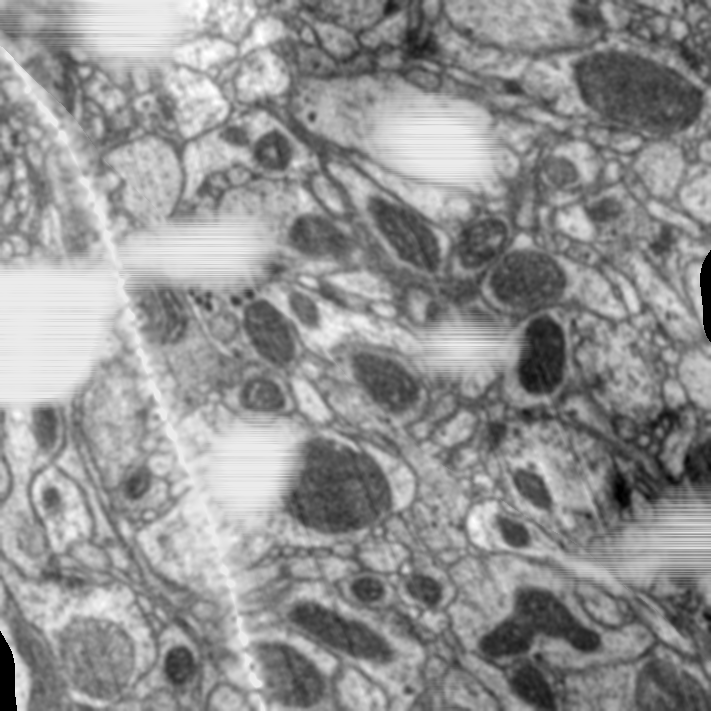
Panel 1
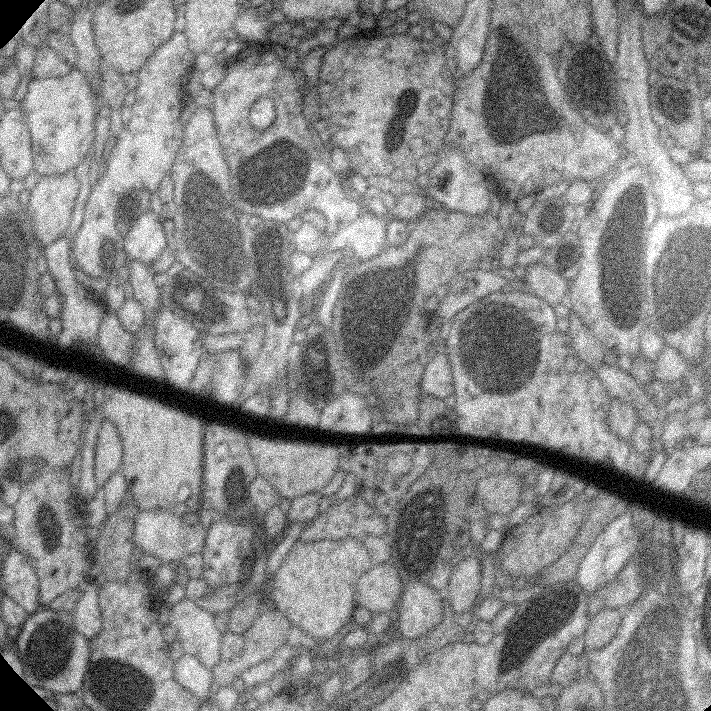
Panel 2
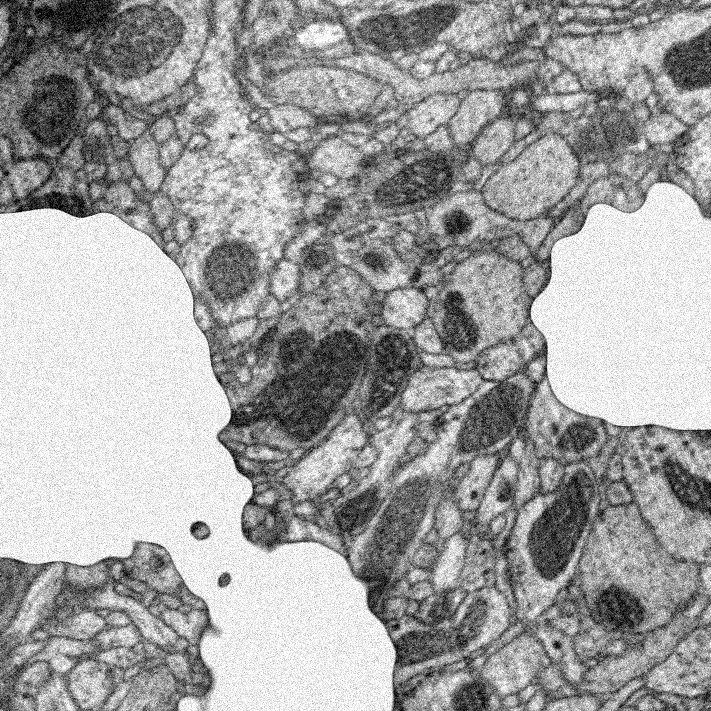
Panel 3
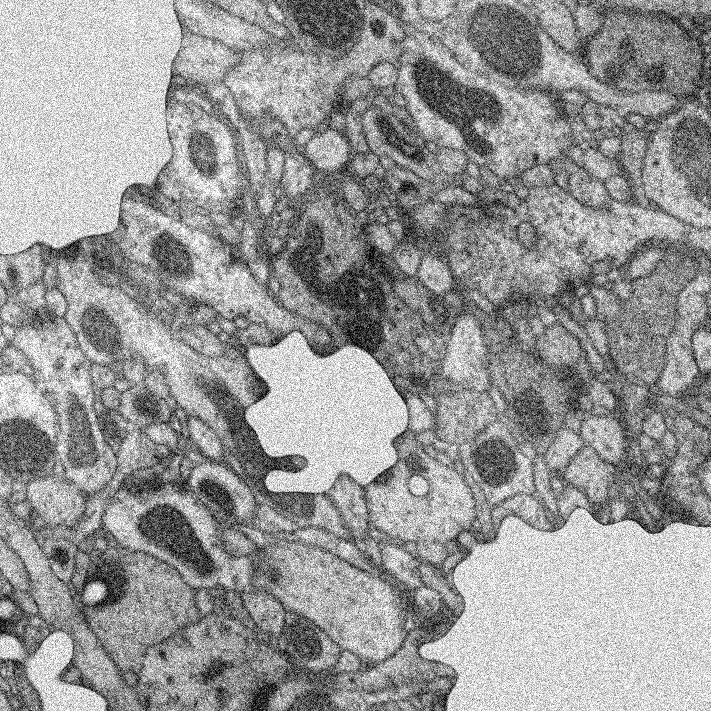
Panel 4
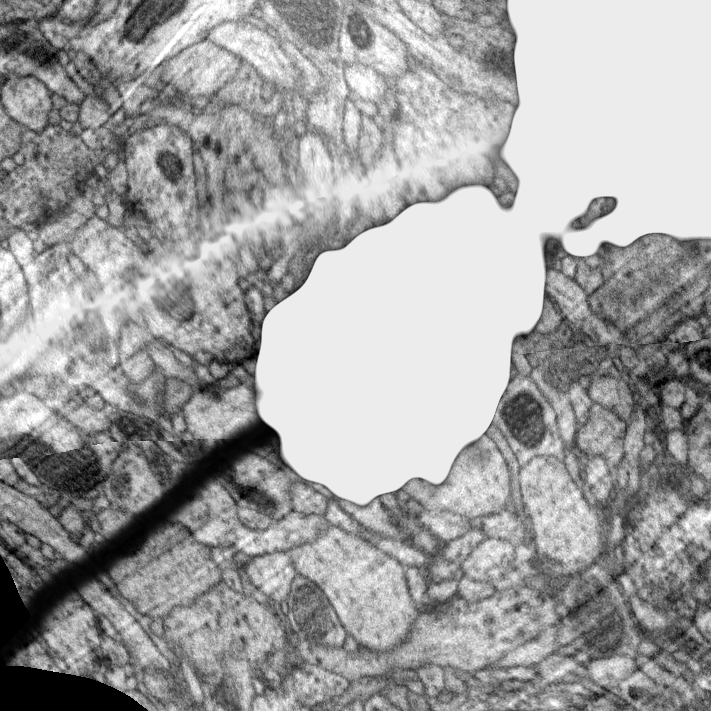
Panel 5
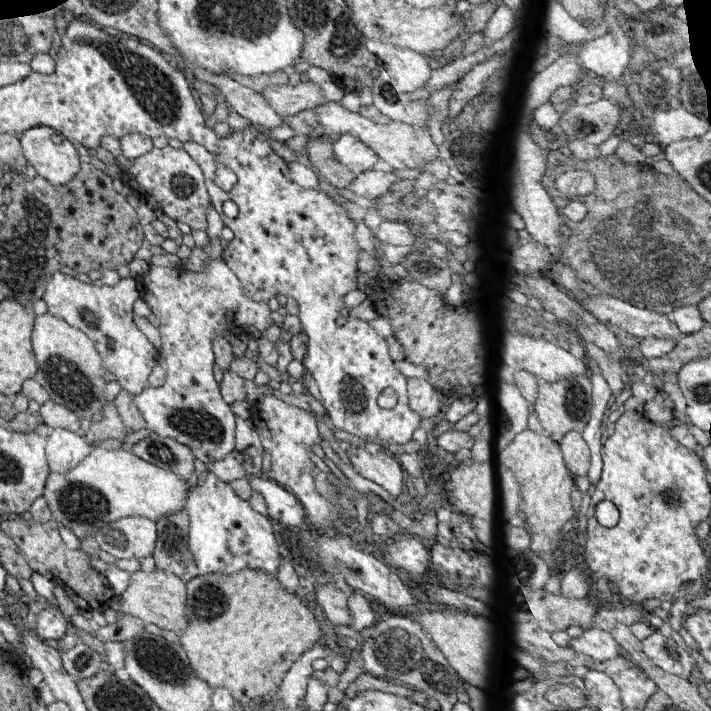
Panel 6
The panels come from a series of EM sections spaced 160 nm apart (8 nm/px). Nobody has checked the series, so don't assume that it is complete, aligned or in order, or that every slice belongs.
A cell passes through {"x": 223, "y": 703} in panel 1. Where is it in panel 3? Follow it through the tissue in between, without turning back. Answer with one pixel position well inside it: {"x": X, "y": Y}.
{"x": 25, "y": 176}

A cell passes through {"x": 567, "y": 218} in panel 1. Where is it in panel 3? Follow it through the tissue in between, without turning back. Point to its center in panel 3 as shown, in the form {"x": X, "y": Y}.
{"x": 446, "y": 573}

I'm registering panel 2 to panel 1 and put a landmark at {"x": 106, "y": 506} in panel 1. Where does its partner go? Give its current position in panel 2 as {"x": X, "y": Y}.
{"x": 592, "y": 498}

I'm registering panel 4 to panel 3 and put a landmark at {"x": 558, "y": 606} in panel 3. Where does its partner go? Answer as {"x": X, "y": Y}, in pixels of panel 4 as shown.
{"x": 99, "y": 533}

